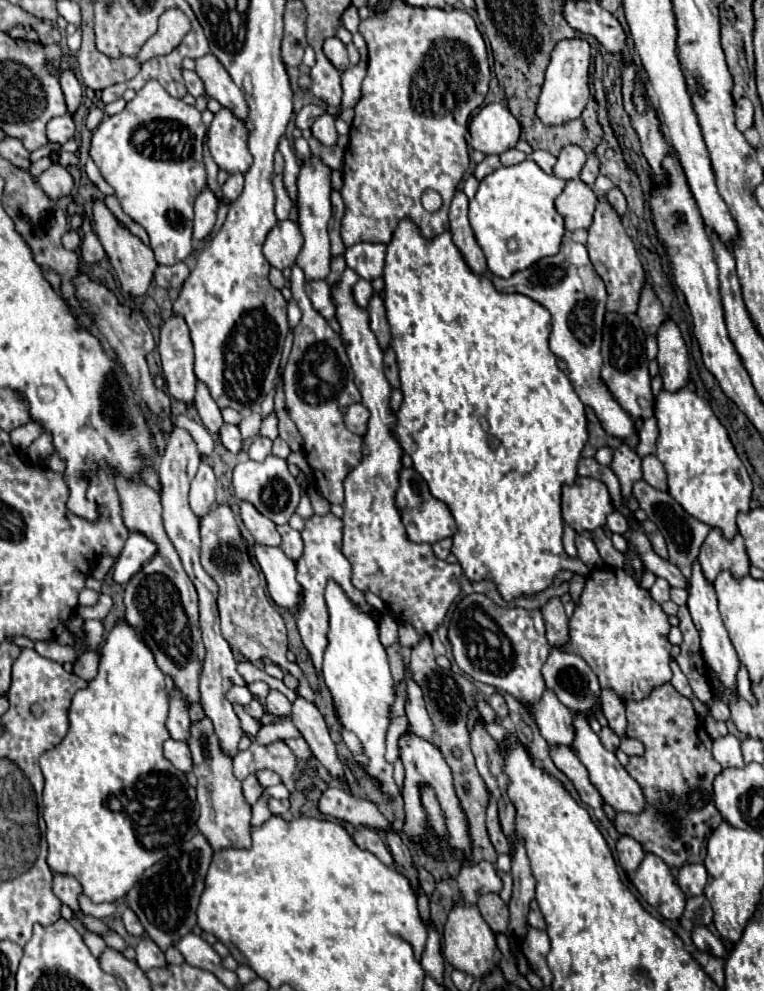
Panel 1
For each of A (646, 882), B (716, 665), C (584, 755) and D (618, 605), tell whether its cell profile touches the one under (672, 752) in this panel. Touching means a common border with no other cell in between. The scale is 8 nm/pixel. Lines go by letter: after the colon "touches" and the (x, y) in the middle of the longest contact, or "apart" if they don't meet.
A: touches (659, 858)
B: apart
C: touches (640, 789)
D: touches (648, 692)

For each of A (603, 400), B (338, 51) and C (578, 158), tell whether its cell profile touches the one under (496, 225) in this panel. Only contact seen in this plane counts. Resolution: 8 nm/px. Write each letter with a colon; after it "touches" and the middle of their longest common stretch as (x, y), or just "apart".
A: touches (533, 263)
B: apart
C: touches (559, 177)

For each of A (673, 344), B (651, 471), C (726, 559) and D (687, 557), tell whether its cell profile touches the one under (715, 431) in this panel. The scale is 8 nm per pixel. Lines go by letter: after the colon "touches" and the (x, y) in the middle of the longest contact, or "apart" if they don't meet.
A: touches (676, 390)
B: touches (664, 469)
C: touches (723, 533)
D: touches (687, 511)

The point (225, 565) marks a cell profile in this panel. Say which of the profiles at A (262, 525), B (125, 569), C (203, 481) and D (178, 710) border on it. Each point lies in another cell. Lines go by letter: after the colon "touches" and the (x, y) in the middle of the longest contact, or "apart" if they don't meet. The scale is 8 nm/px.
A: touches (239, 520)
B: apart
C: touches (208, 510)
D: apart

